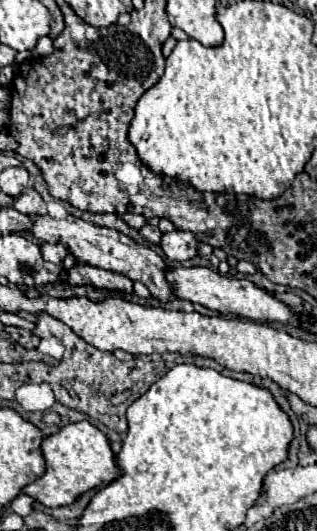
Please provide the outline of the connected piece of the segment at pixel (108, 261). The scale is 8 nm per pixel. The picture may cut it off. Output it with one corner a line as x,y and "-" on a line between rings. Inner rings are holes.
30,214
30,228
28,232
42,240
42,242
64,242
68,244
70,252
84,264
92,264
92,266
98,266
98,268
104,268
104,270
110,270
110,272
116,272
116,274
122,274
134,282
142,282
150,294
154,298
158,298
160,302
170,302
176,298
174,294
174,288
172,284
166,280
166,272
170,270
170,266
164,262
162,256
158,256
154,250
150,250
148,246
140,246
136,244
132,238
124,236
122,232
118,230
112,230
112,228
100,228
96,224
90,224
90,222
84,222
82,218
76,218
72,214
68,214
66,218
62,220
54,220
50,218
48,214
40,216
40,214

